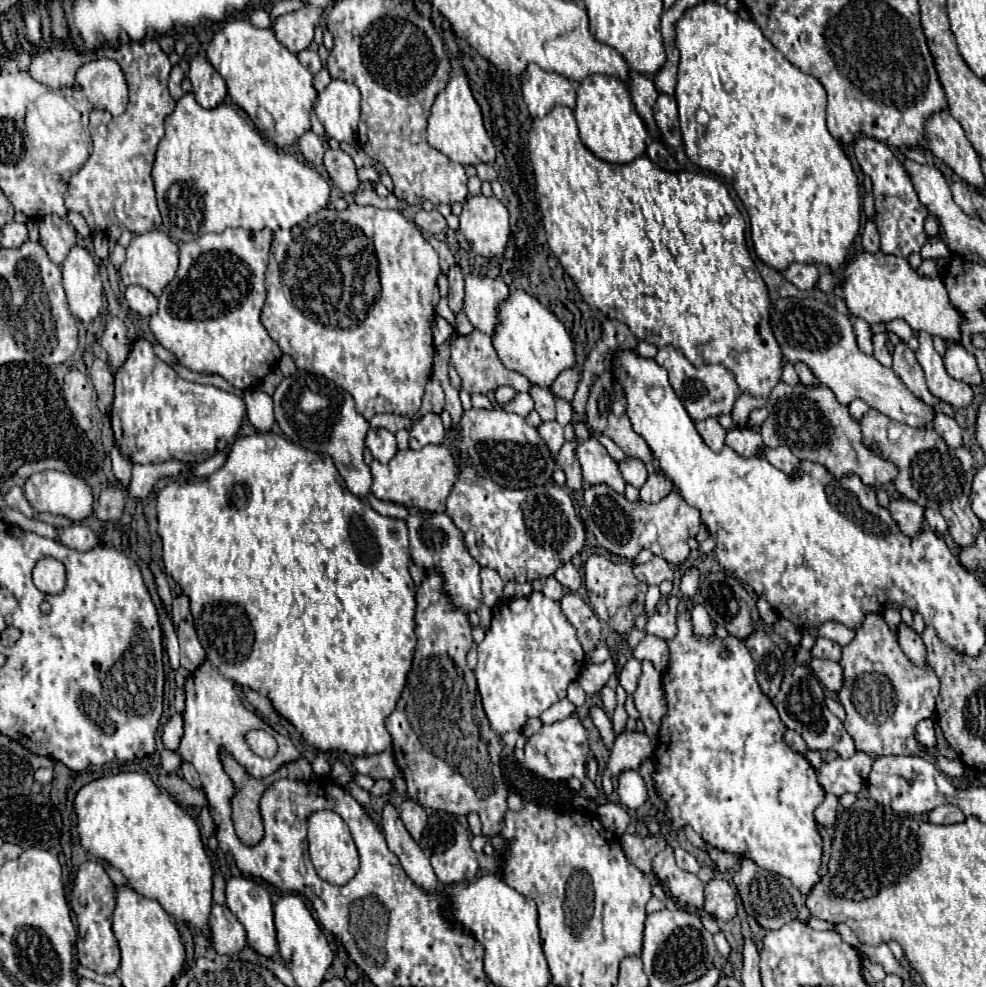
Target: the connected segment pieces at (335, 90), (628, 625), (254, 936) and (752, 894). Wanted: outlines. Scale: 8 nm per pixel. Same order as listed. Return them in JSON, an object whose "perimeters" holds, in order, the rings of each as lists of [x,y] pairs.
{"perimeters":[[[[331,81],[315,107],[329,137],[353,143],[359,123],[359,89],[347,81]]],[[[591,555],[585,565],[585,587],[587,587],[587,597],[589,603],[593,607],[593,611],[597,611],[597,615],[609,623],[617,633],[631,633],[633,631],[633,623],[635,619],[643,613],[644,601],[648,586],[639,583],[633,575],[633,567],[631,563],[623,563],[623,561],[611,561],[603,555]]],[[[233,877],[227,881],[227,907],[231,913],[241,921],[247,933],[247,947],[253,949],[257,955],[277,961],[277,937],[273,927],[273,909],[271,909],[271,897],[267,889],[253,879],[247,877]]],[[[743,859],[741,869],[735,873],[733,881],[735,881],[735,887],[737,887],[737,891],[739,891],[739,897],[741,897],[741,901],[743,901],[745,911],[747,911],[761,927],[765,927],[765,929],[769,929],[769,931],[773,931],[773,929],[777,929],[777,927],[783,927],[785,923],[793,921],[793,919],[797,917],[797,913],[799,913],[799,907],[803,907],[803,903],[805,903],[803,895],[791,885],[789,879],[785,879],[785,877],[773,873],[773,871],[761,869],[761,867],[759,867],[757,863],[753,863],[751,859]]]]}

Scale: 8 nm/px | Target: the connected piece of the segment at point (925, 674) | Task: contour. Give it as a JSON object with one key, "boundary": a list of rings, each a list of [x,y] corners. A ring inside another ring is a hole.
{"boundary":[[[867,615],[865,623],[855,631],[855,639],[843,647],[843,657],[839,661],[843,667],[843,687],[839,691],[839,701],[847,711],[845,729],[855,739],[859,751],[879,755],[923,755],[927,747],[917,741],[915,727],[921,719],[935,715],[935,699],[939,695],[939,679],[931,667],[913,665],[901,651],[895,633],[887,627],[881,615]]]}

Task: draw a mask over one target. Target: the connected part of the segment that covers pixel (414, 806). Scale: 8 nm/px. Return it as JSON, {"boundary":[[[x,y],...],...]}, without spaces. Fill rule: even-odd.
{"boundary":[[[403,801],[403,805],[401,805],[399,811],[401,811],[401,819],[403,819],[407,831],[411,833],[411,837],[415,841],[419,841],[425,825],[427,825],[425,809],[419,803],[415,803],[415,801]]]}

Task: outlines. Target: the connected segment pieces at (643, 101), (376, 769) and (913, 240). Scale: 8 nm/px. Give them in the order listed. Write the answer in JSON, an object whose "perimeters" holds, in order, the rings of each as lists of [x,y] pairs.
{"perimeters":[[[[631,71],[631,81],[629,83],[631,83],[631,87],[629,87],[631,99],[635,103],[637,113],[641,115],[645,125],[651,131],[657,133],[657,125],[655,125],[655,119],[653,119],[653,103],[655,103],[659,93],[657,93],[655,83],[649,77],[645,77],[641,73],[633,73],[633,71]]],[[[385,751],[381,755],[371,755],[371,757],[355,757],[353,769],[373,779],[393,779],[401,773],[391,751]]],[[[861,137],[855,141],[855,157],[865,175],[873,179],[873,195],[875,195],[875,223],[881,235],[881,251],[887,255],[909,257],[911,253],[919,253],[927,235],[923,231],[923,223],[929,215],[927,207],[919,201],[917,191],[911,183],[909,173],[905,171],[903,163],[891,153],[891,149],[869,137]]]]}

